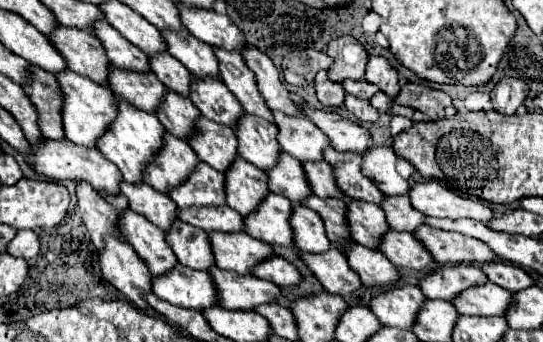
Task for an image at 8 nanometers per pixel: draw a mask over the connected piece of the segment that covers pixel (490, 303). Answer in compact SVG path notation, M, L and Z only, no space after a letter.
M484 283L484 285L472 285L468 289L464 289L458 297L454 297L454 301L450 299L450 303L454 305L454 309L460 313L460 315L480 315L480 317L492 317L492 315L504 315L506 311L506 305L510 303L510 297L512 293L494 285L494 283Z

